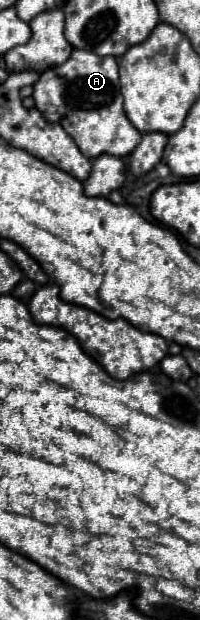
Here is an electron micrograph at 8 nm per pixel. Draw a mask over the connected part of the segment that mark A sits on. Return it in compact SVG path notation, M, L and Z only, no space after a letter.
M74 50L64 64L42 72L32 88L36 108L44 112L48 102L56 104L58 112L46 118L60 124L74 138L80 152L90 160L98 158L100 154L126 156L142 140L142 134L134 130L122 106L124 98L120 92L118 64L114 56L98 56L90 54L88 50Z

